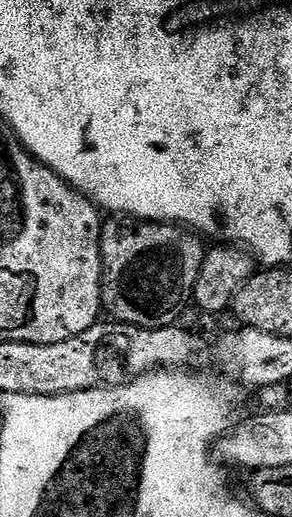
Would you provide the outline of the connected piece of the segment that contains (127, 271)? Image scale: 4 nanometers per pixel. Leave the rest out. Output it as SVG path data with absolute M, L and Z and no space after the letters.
M108 218L103 221L100 230L100 257L104 263L104 279L102 281L102 308L108 312L113 321L121 324L133 324L139 328L170 328L177 323L176 320L184 312L184 307L193 303L192 291L198 279L206 253L205 241L197 233L179 224L157 224L155 220L134 220L131 218Z

